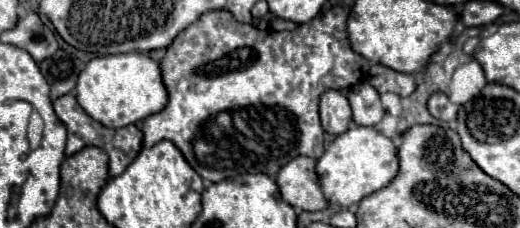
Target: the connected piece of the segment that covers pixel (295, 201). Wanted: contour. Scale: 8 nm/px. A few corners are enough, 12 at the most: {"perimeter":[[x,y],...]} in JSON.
{"perimeter":[[298,157],[276,175],[282,201],[298,211],[328,205],[314,159]]}

